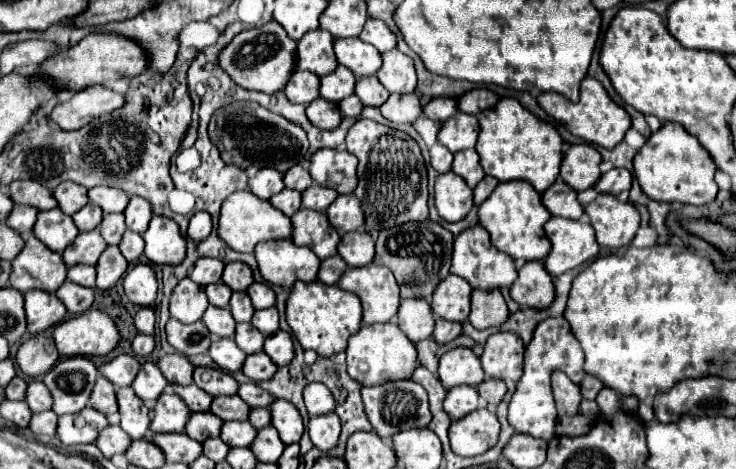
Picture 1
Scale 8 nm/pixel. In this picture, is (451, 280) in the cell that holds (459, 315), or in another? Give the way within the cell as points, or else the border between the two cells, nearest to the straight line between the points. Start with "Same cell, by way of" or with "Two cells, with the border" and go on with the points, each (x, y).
Same cell, by way of (458, 315)

